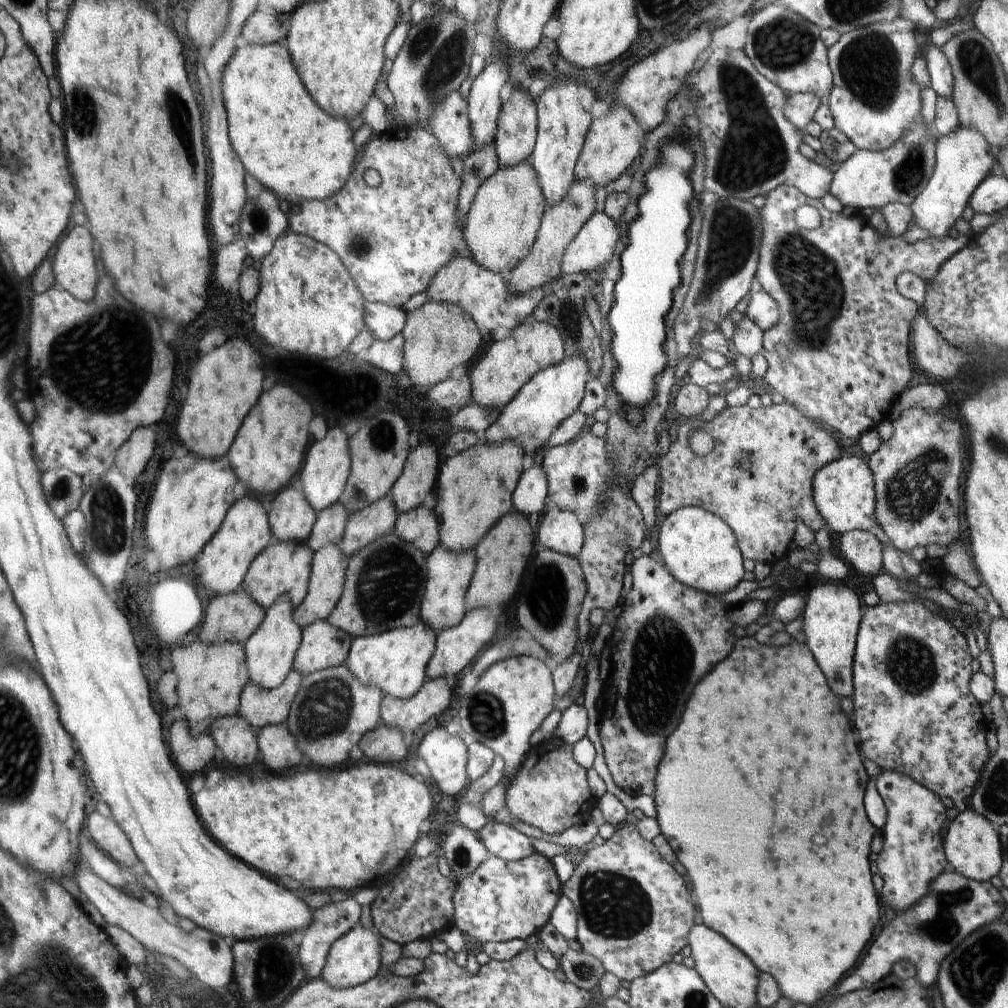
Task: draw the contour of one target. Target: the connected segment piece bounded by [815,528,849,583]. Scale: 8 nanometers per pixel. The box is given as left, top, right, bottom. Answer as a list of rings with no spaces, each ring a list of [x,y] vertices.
[[[829,528],[815,533],[815,542],[820,547],[817,573],[831,583],[842,583],[849,573],[849,565],[832,549],[831,534]]]

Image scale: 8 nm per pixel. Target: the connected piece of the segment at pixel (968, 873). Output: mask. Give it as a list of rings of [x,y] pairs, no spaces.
[[[966,808],[954,820],[948,821],[944,829],[943,850],[949,869],[975,882],[990,881],[999,875],[1003,864],[998,829],[972,808]]]

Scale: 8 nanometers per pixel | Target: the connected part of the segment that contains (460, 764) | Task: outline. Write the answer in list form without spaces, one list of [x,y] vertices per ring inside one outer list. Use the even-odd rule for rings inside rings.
[[[443,728],[428,732],[419,745],[418,756],[427,763],[430,778],[433,777],[444,794],[453,798],[469,784],[467,746],[458,735]]]

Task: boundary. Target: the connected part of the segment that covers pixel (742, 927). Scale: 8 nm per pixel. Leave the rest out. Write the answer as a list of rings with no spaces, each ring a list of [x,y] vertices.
[[[754,638],[736,640],[730,656],[718,662],[710,670],[710,674],[706,674],[706,678],[696,684],[692,698],[682,714],[682,722],[668,738],[664,755],[658,764],[653,797],[657,815],[655,820],[661,829],[661,835],[676,852],[676,858],[692,878],[692,888],[698,896],[704,925],[738,946],[750,961],[756,964],[756,968],[760,968],[762,972],[770,972],[782,990],[780,994],[794,1004],[811,1006],[826,992],[830,992],[844,976],[844,972],[848,972],[858,962],[858,956],[870,942],[874,926],[880,918],[882,905],[878,906],[878,896],[874,892],[870,872],[870,844],[876,830],[864,812],[866,784],[868,776],[858,754],[856,734],[850,728],[848,716],[840,708],[840,698],[828,688],[826,678],[820,672],[807,644],[795,639],[792,639],[788,646],[778,648],[762,646]]]

